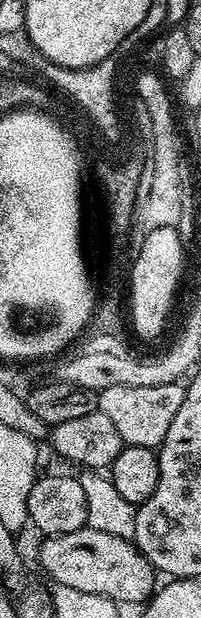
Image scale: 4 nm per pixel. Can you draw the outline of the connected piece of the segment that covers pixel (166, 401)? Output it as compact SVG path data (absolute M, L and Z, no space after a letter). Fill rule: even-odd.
M180 381L174 383L158 383L158 387L106 387L98 393L98 411L106 415L114 422L114 427L125 445L137 445L138 447L150 447L159 450L162 439L166 439L166 430L178 415L184 398L184 385Z

